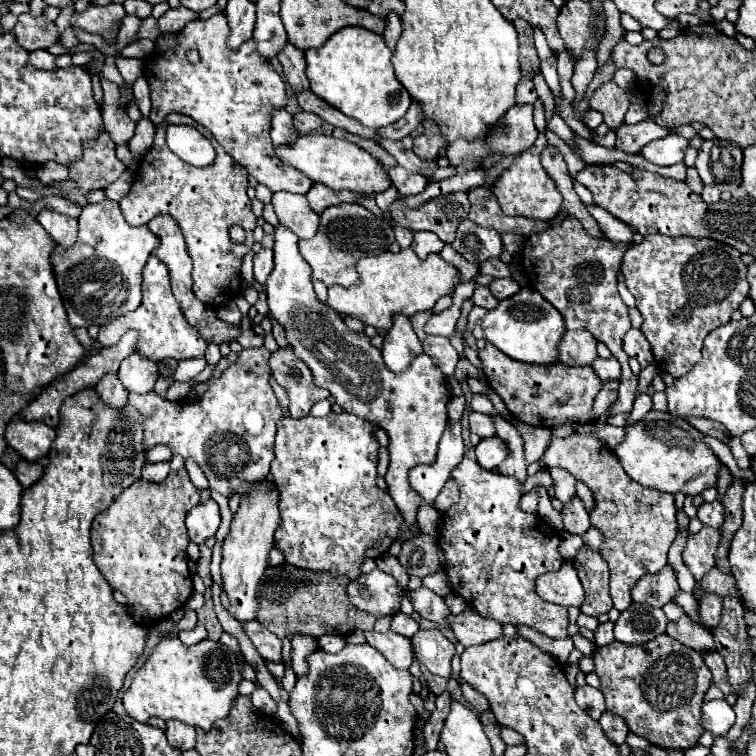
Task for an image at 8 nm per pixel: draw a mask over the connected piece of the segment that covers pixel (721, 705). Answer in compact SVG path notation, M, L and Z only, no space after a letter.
M721 698L703 702L703 728L715 736L727 736L729 728L735 724L733 708Z

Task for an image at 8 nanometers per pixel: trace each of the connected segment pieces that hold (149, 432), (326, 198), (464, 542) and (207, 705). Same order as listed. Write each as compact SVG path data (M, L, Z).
M249 348L249 350L243 350L241 354L239 354L239 358L233 362L233 364L229 364L227 366L227 370L221 374L221 378L217 378L217 380L211 380L211 386L209 386L209 390L203 394L203 398L199 398L197 402L169 402L169 400L163 400L163 398L159 398L155 392L149 392L149 394L143 394L143 396L139 396L139 394L129 394L129 404L133 404L143 416L145 416L145 448L153 448L153 446L157 446L157 444L167 444L171 450L173 450L173 454L181 454L183 458L195 458L197 460L197 464L201 466L201 470L205 472L205 476L207 476L207 480L209 480L209 484L211 484L211 490L217 490L219 494L223 494L223 496L231 496L233 494L233 488L237 488L237 486L243 486L243 482L257 482L257 480L261 480L261 478L267 478L269 476L269 464L271 464L271 460L273 460L273 440L275 440L275 430L277 430L277 422L283 418L283 410L281 410L281 406L279 406L279 402L277 402L277 398L275 398L275 392L273 392L273 388L271 388L271 384L269 384L269 350L267 348Z
M313 184L311 190L309 190L305 196L307 196L307 202L309 202L309 206L313 208L313 212L317 212L319 216L323 214L325 208L349 200L347 194L339 194L339 192L331 190L331 188L327 188L325 184Z
M463 458L461 464L451 472L461 488L461 500L445 510L443 528L439 536L439 546L445 552L445 572L451 580L455 594L463 596L469 606L473 606L481 616L493 618L499 624L525 624L549 638L567 638L567 610L563 606L545 602L535 592L535 580L545 574L559 570L563 558L559 554L559 532L553 530L541 516L525 514L519 508L519 498L523 496L523 484L517 478L503 476L499 472L489 472L481 468L475 460Z
M163 638L159 646L153 650L153 654L147 658L147 662L135 674L131 688L123 694L123 706L127 714L139 722L147 722L151 716L157 716L163 720L177 718L189 726L199 726L207 732L215 720L225 718L229 714L235 698L239 696L237 686L243 680L239 662L241 662L241 656L231 652L227 646L219 642L203 640L195 646L185 646L179 638Z

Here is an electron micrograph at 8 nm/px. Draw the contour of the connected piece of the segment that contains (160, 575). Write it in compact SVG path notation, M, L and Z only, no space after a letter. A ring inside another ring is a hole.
M187 470L169 472L169 476L163 482L143 482L137 480L131 488L127 488L117 502L111 504L109 510L95 516L93 528L91 528L91 544L93 544L93 560L105 580L119 590L123 596L127 596L129 612L145 628L151 628L153 624L169 618L171 612L185 606L189 596L193 594L193 582L191 572L187 568L187 528L185 528L185 516L191 508L201 504L199 498L201 490L189 480Z

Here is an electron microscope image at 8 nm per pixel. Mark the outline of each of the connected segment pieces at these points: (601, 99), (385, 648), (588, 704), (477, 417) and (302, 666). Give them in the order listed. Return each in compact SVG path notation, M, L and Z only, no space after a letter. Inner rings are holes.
M613 80L605 82L599 86L599 90L595 90L595 94L589 100L591 110L597 110L605 116L605 124L615 130L617 126L623 124L625 112L629 108L629 98L625 94L625 90L621 90Z
M387 630L383 634L379 632L365 632L365 638L367 642L377 648L395 668L399 670L409 670L411 662L413 662L413 646L411 646L411 640L393 632L393 630Z
M577 686L575 688L575 702L579 708L583 708L593 720L599 720L605 712L605 700L601 696L601 690L591 686Z
M469 412L469 428L479 434L481 438L489 438L495 434L493 428L493 420L487 414L479 414L479 412Z
M297 634L291 638L291 666L293 666L293 672L297 676L305 676L307 672L307 664L305 664L305 658L315 652L319 646L317 646L317 638L313 636L307 636L307 634Z

